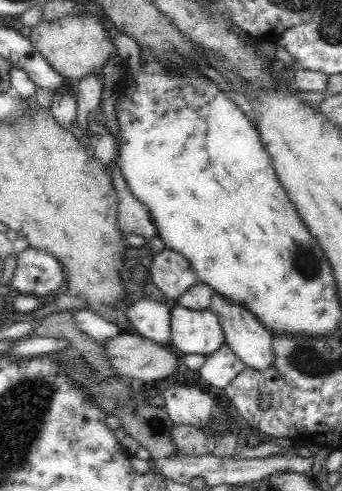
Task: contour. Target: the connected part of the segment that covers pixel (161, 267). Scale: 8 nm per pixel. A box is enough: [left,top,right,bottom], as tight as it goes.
[150,248,199,300]

